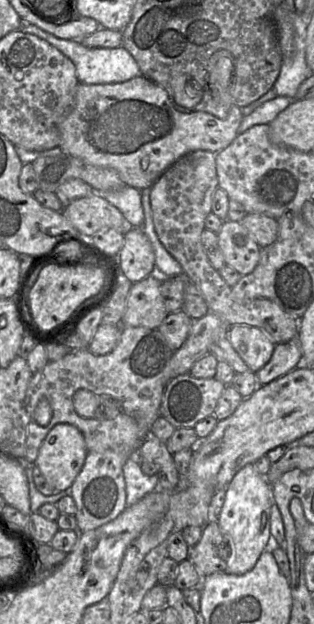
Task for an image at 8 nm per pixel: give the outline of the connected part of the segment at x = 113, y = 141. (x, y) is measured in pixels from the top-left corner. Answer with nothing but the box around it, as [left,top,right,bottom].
[60,76,243,190]

